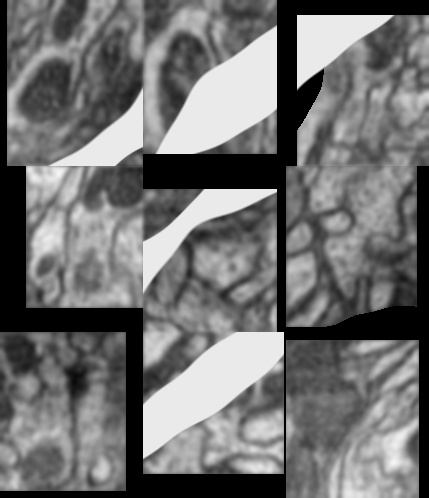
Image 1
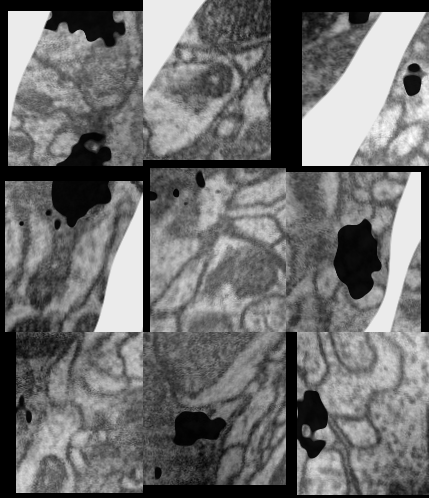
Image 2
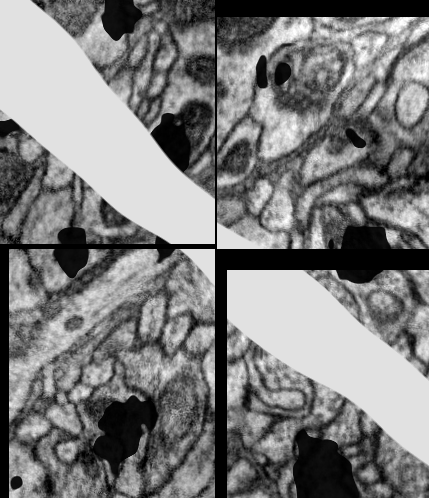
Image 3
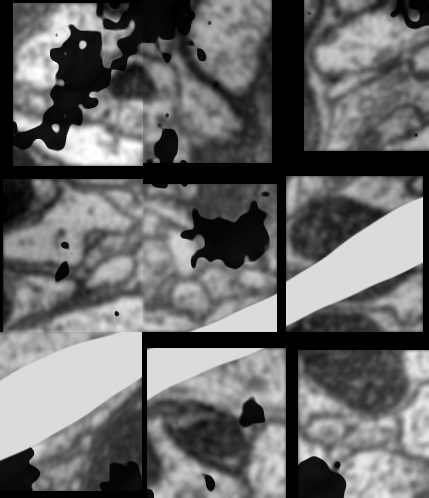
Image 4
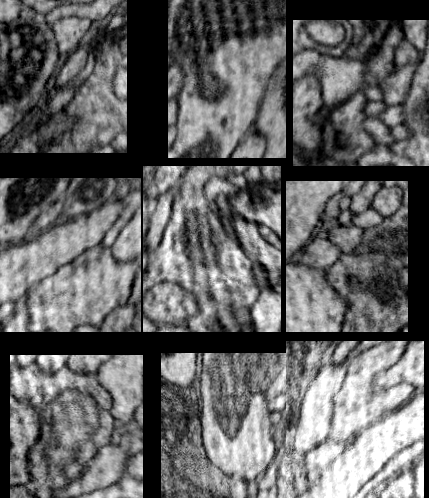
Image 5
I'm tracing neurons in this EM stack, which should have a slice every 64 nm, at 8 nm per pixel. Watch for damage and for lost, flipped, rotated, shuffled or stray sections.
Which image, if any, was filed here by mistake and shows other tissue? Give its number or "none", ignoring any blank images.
4

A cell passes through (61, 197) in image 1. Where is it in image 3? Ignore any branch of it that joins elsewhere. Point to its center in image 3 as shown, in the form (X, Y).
(235, 346)

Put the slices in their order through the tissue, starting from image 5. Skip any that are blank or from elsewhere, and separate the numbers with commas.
5, 3, 2, 1

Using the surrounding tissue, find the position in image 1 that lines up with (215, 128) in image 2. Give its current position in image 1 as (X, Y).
(187, 340)

